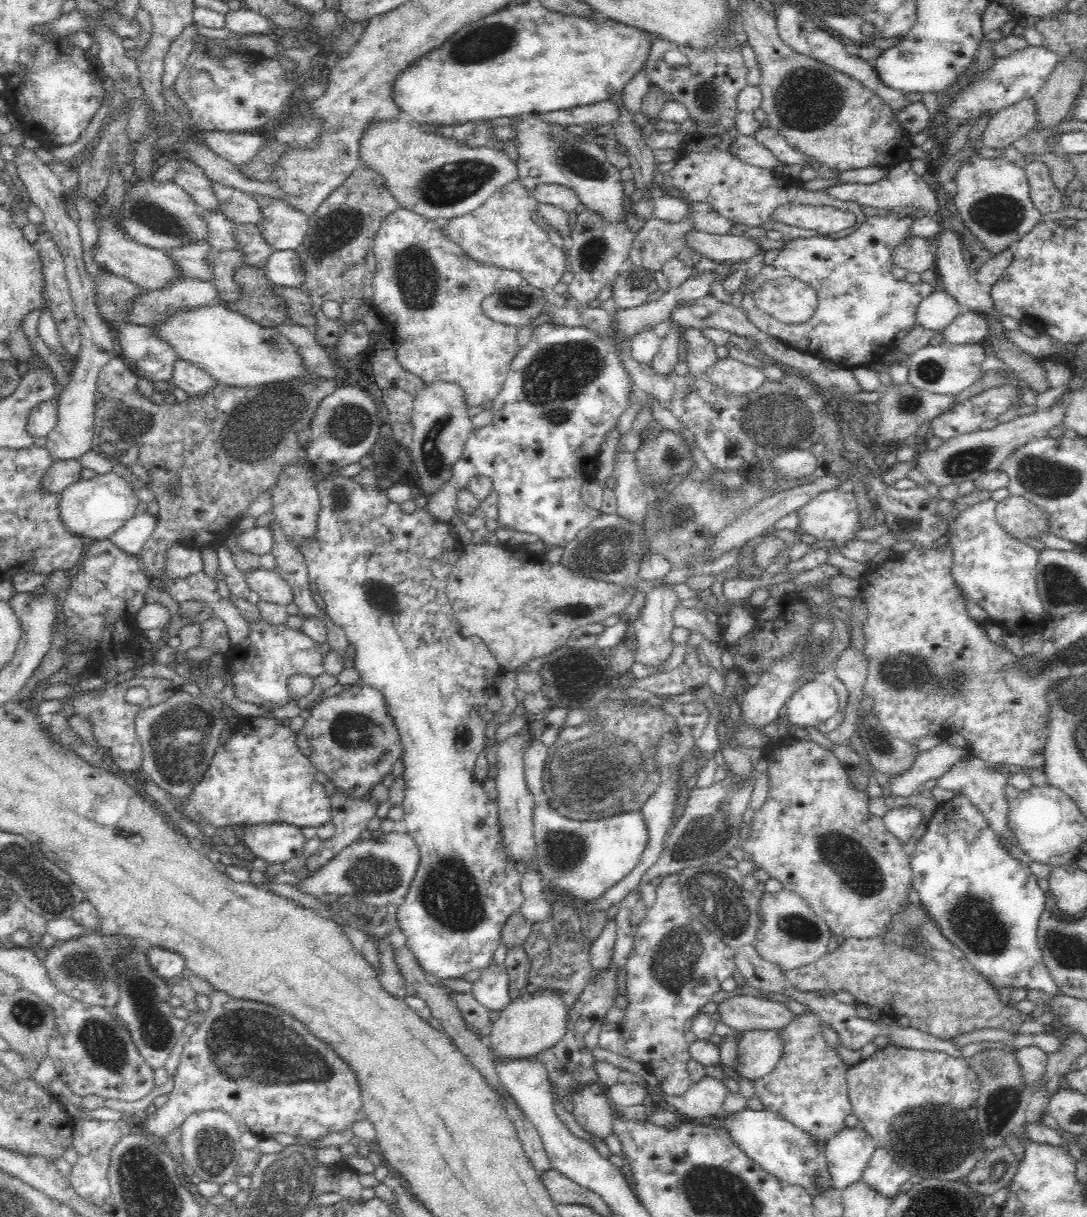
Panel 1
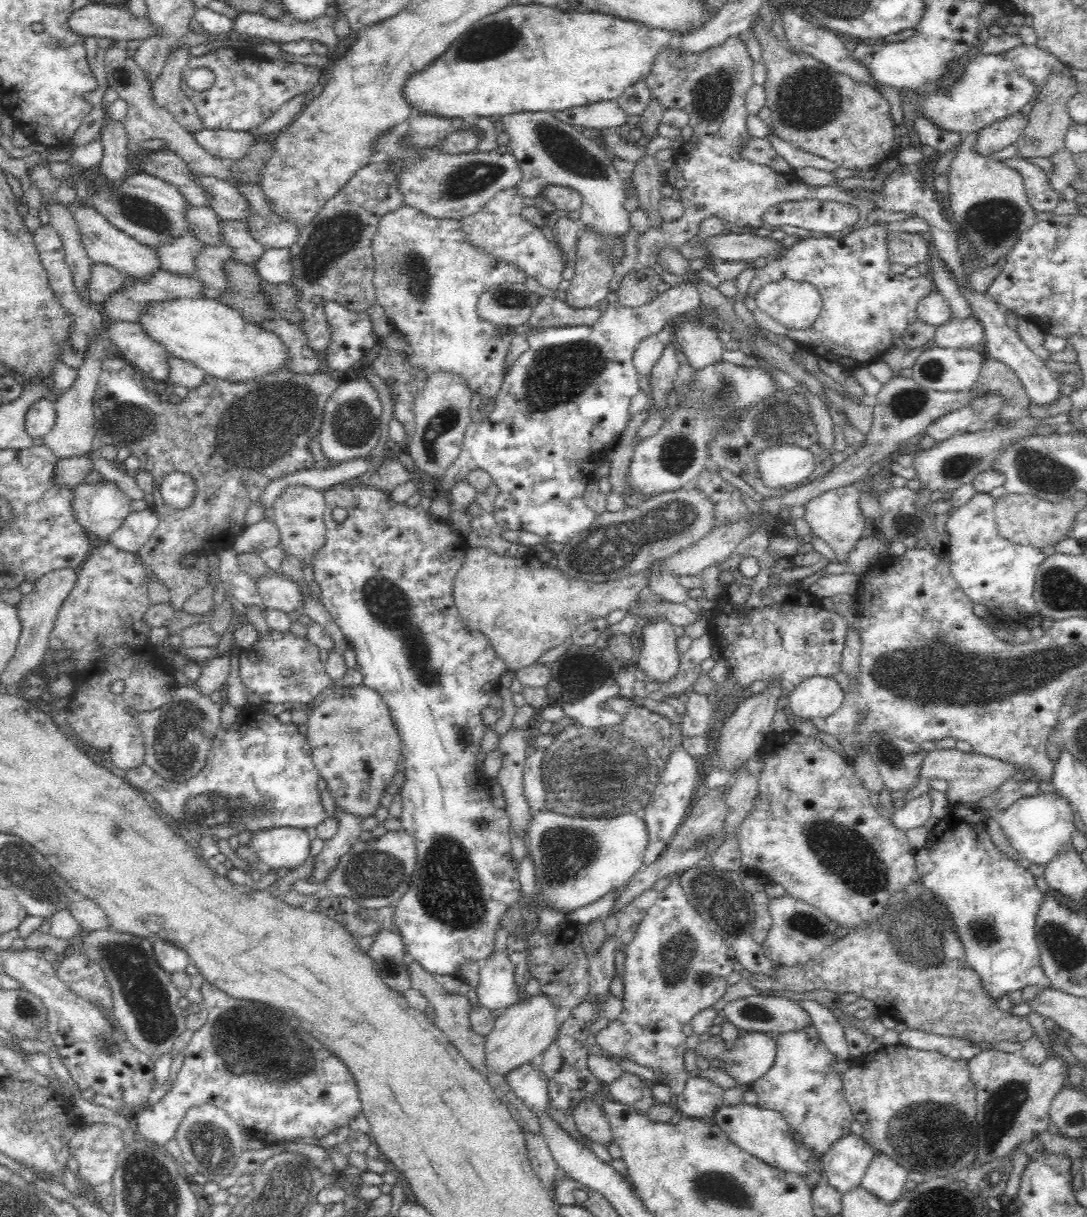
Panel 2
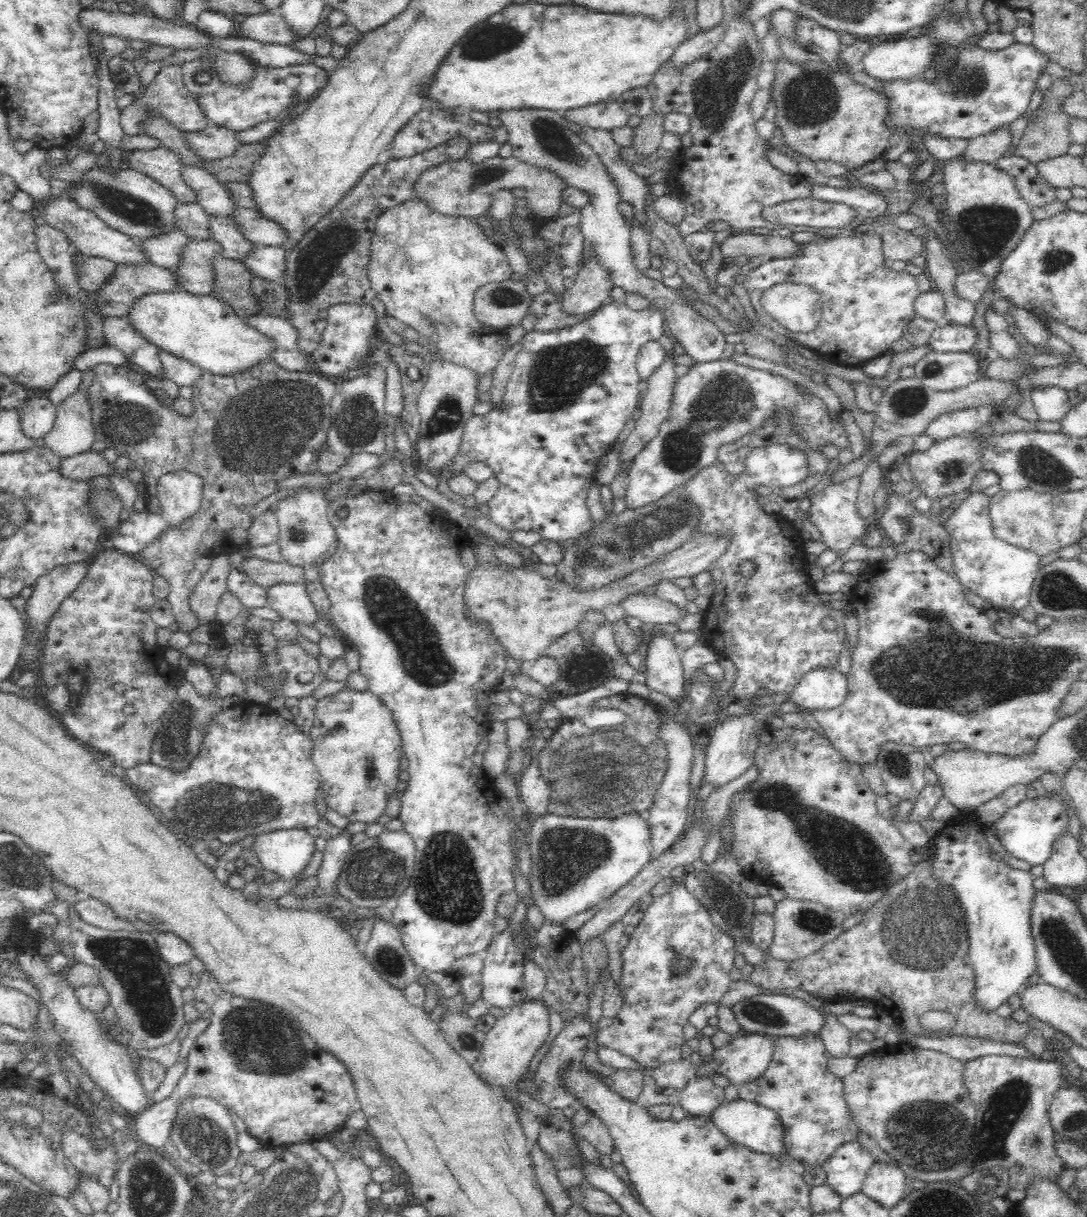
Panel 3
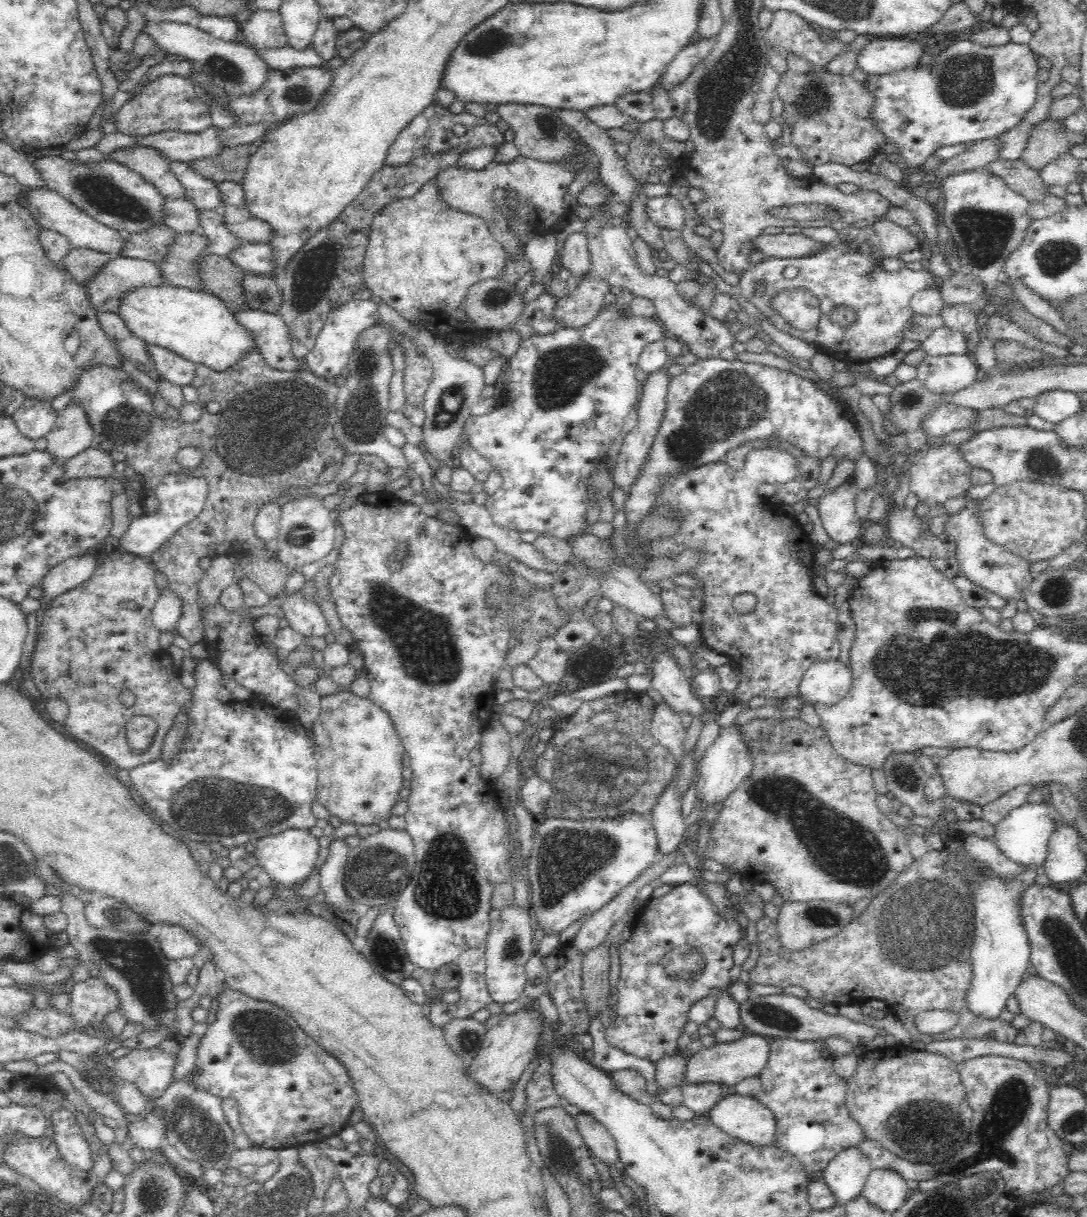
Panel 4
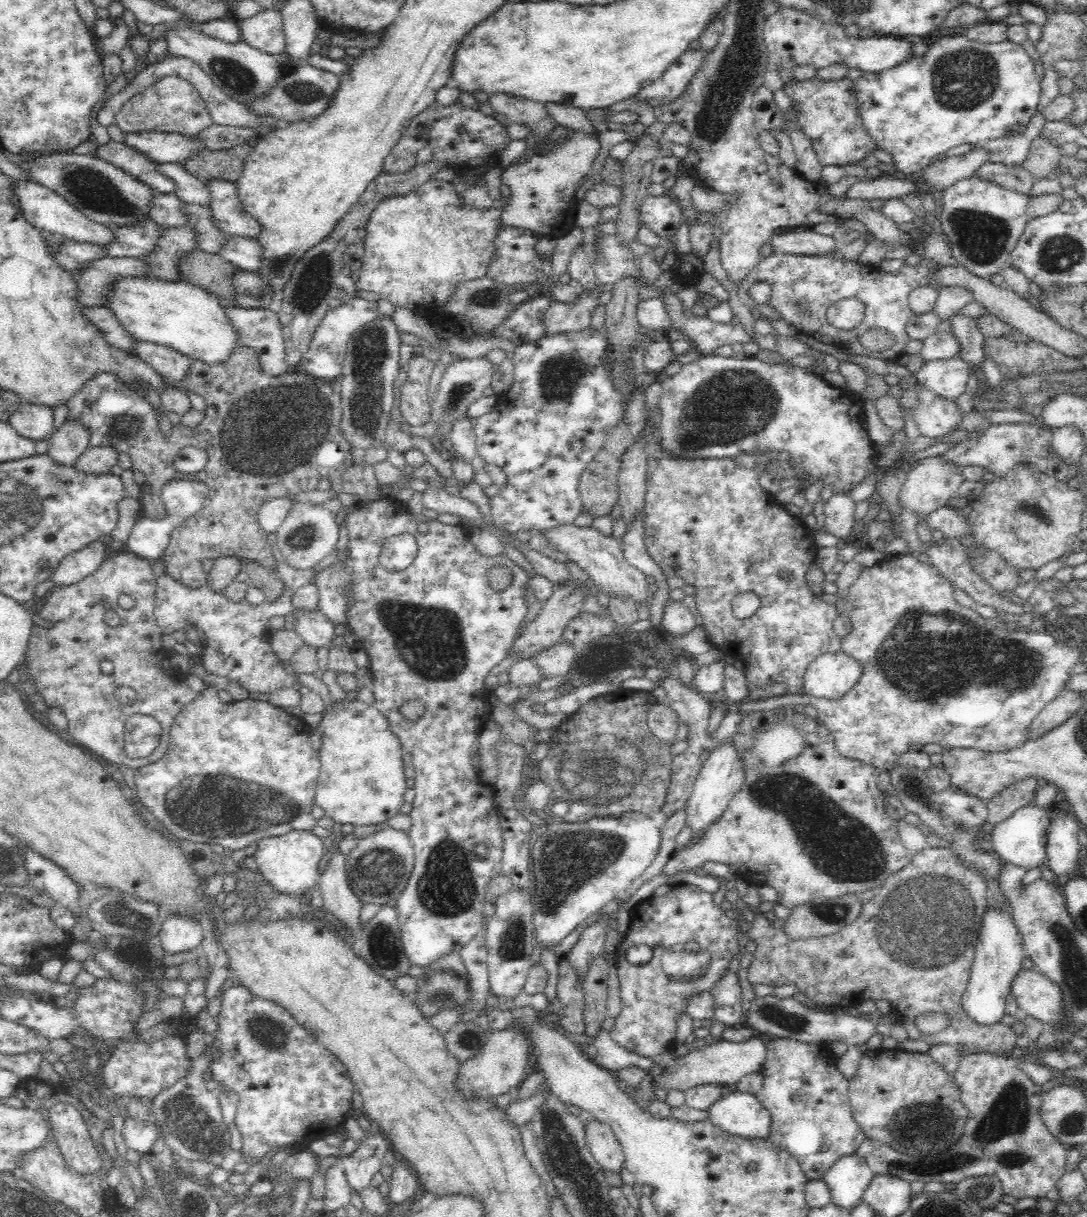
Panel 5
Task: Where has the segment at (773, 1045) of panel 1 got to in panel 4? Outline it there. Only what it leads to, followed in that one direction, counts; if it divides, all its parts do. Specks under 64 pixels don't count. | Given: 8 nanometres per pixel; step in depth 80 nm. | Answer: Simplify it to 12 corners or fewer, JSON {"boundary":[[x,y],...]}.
{"boundary":[[746,1034],[685,1058],[679,1086],[735,1086],[766,1066],[770,1039]]}

